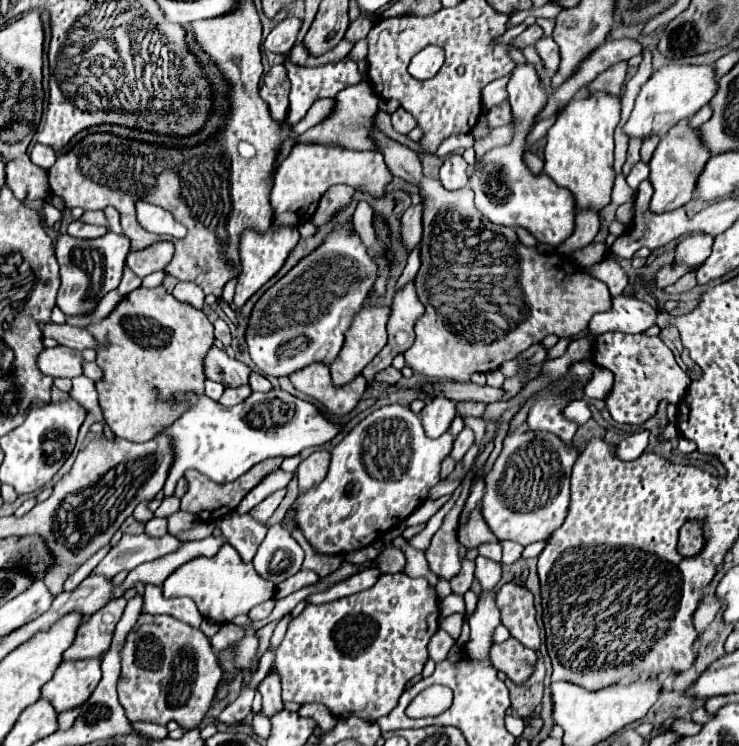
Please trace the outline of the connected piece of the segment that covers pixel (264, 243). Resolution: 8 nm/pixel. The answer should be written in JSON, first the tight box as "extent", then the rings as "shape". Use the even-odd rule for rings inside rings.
{"extent":[234,223,298,307],"shape":[[[274,223],[268,227],[268,231],[262,231],[262,235],[258,235],[256,231],[244,231],[242,239],[240,239],[240,263],[242,263],[242,275],[238,277],[236,283],[236,293],[234,293],[234,305],[240,307],[244,305],[286,261],[288,253],[292,251],[292,247],[298,243],[298,229],[296,227],[274,227]]]}

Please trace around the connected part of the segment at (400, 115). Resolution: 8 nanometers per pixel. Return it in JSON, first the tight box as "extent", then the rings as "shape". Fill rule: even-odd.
{"extent":[392,107,416,135],"shape":[[[398,107],[398,109],[392,113],[392,123],[396,125],[394,129],[396,129],[398,133],[404,133],[404,135],[406,135],[410,129],[416,127],[414,117],[412,117],[408,111],[404,111],[402,107]]]}

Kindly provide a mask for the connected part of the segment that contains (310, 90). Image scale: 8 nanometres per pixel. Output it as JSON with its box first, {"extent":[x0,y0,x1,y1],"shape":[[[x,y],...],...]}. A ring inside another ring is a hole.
{"extent":[284,59,362,125],"shape":[[[342,59],[338,63],[316,69],[298,67],[288,61],[284,65],[288,69],[288,79],[291,83],[286,120],[292,125],[304,117],[304,113],[316,99],[336,97],[336,93],[360,83],[362,79],[358,65],[350,59]]]}

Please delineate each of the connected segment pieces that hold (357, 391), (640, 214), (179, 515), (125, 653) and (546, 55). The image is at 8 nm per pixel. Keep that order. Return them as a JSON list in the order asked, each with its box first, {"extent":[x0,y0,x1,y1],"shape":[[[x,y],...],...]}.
[{"extent":[290,363,366,417],"shape":[[[312,363],[310,367],[296,371],[294,375],[290,375],[290,381],[298,391],[318,401],[334,417],[342,417],[354,411],[354,407],[362,399],[362,393],[366,391],[366,381],[362,375],[358,375],[348,385],[336,389],[332,385],[328,367],[322,363]]]},{"extent":[612,181,696,259],"shape":[[[642,181],[640,187],[638,187],[638,191],[636,191],[636,199],[634,199],[634,219],[632,219],[632,227],[622,237],[618,237],[614,241],[614,245],[612,245],[612,253],[614,255],[618,255],[622,259],[632,259],[632,255],[640,247],[648,247],[650,251],[654,251],[658,247],[664,247],[672,239],[676,241],[682,235],[690,235],[690,233],[696,231],[694,229],[694,223],[686,217],[686,213],[684,213],[682,207],[680,209],[674,209],[674,211],[668,211],[668,213],[660,213],[660,215],[648,211],[650,197],[652,197],[652,185],[650,185],[650,181]]]},{"extent":[168,511,190,535],"shape":[[[176,511],[172,517],[168,517],[168,531],[172,531],[172,535],[182,533],[182,531],[190,531],[190,513],[186,511]]]},{"extent":[118,613,222,727],"shape":[[[140,613],[138,623],[140,625],[130,631],[126,643],[122,645],[122,673],[118,681],[118,697],[122,707],[126,709],[126,717],[130,721],[148,721],[160,725],[166,725],[174,719],[182,727],[198,727],[222,679],[222,669],[218,667],[218,657],[212,651],[210,639],[200,629],[190,627],[174,619],[172,615]]]},{"extent":[536,35,560,73],"shape":[[[542,35],[538,41],[536,41],[536,51],[540,55],[540,59],[544,61],[544,67],[554,73],[558,69],[558,63],[560,63],[560,55],[558,55],[558,45],[554,43],[552,37],[548,35]]]}]

